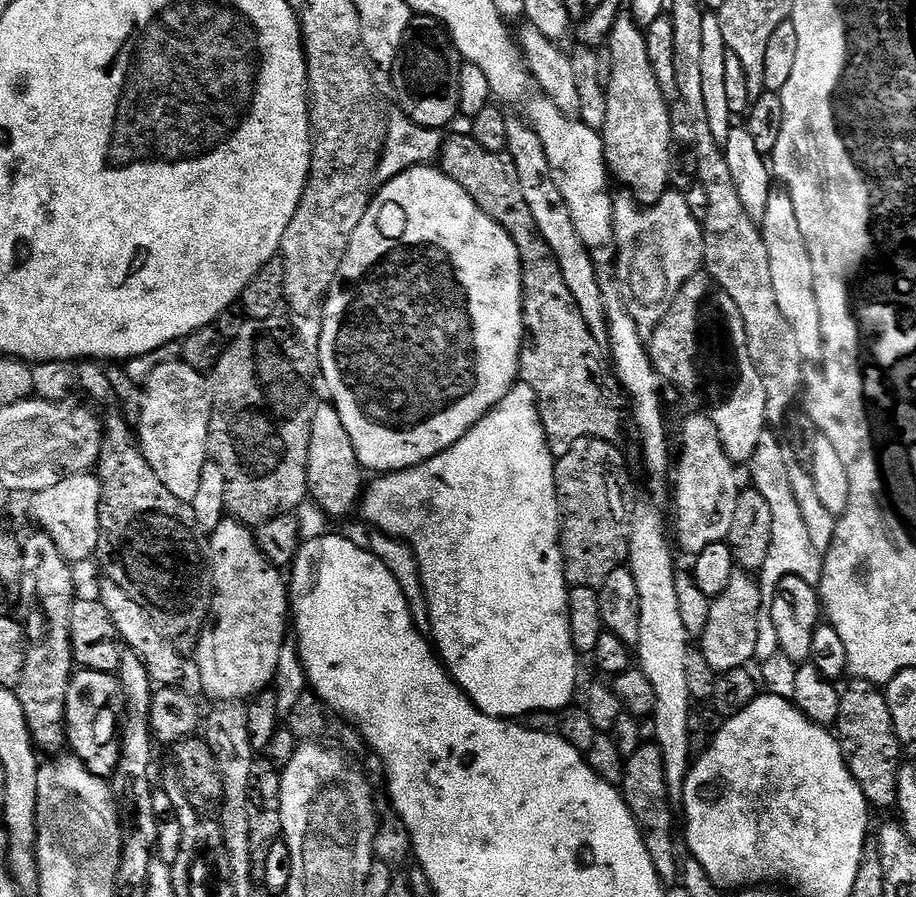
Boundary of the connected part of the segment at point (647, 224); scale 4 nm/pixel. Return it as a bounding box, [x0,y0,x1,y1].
[612,190,704,330]

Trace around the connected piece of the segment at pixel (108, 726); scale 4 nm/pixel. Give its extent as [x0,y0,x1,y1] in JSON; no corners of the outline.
[66,668,124,778]

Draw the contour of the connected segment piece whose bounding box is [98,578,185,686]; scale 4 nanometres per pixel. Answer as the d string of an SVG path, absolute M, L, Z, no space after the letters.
M107 578L101 580L98 599L102 602L102 606L106 606L110 618L114 618L114 626L127 649L144 660L153 685L179 685L180 679L184 676L185 657L178 645L169 636L165 636L164 631L150 618L148 611L142 606L138 606L138 602L134 602L134 598L130 598L130 594L126 594L126 590L122 590L122 586L118 586L118 582Z

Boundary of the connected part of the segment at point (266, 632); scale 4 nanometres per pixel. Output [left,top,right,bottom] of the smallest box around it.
[194,518,290,702]

